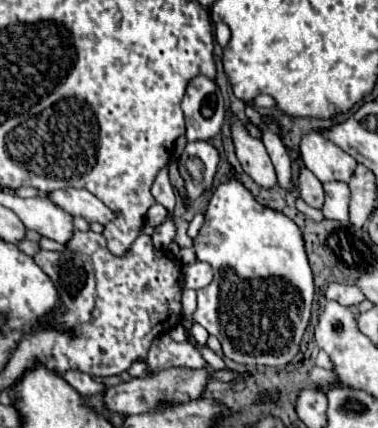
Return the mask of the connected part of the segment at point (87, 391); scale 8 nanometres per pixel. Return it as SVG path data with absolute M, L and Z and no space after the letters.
M67 371L63 375L63 379L81 395L81 397L89 397L89 395L97 395L97 393L103 393L105 391L105 385L99 383L99 381L93 381L91 375L87 373L81 373L81 371Z

